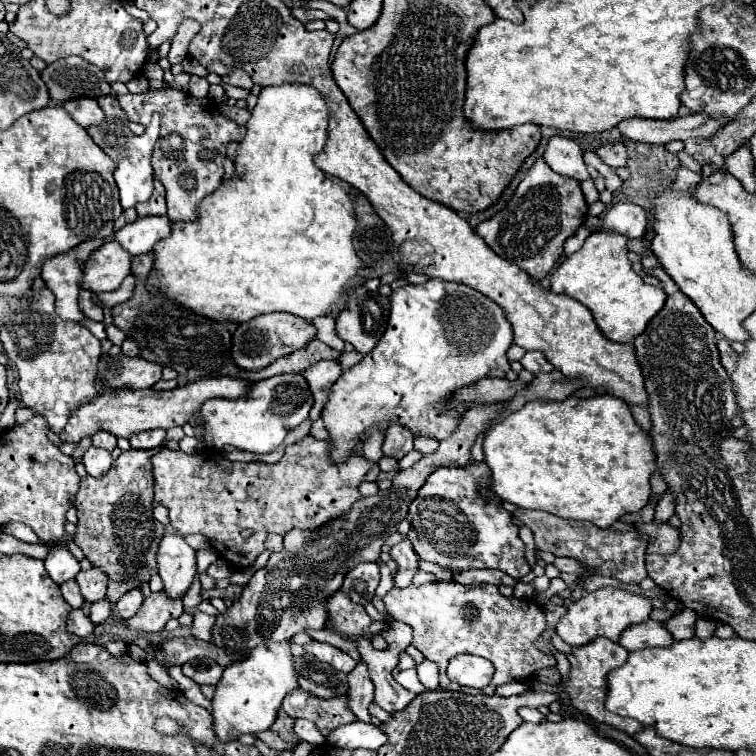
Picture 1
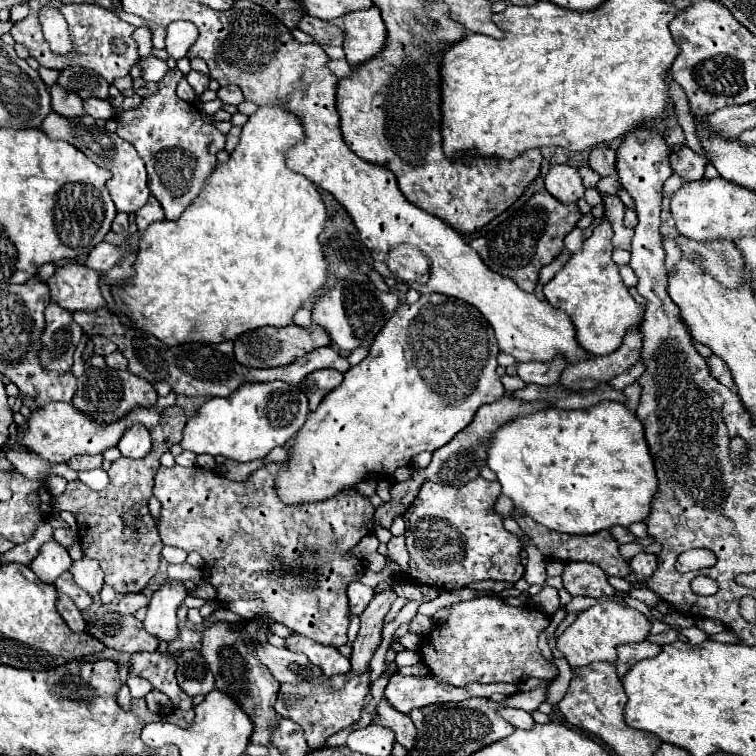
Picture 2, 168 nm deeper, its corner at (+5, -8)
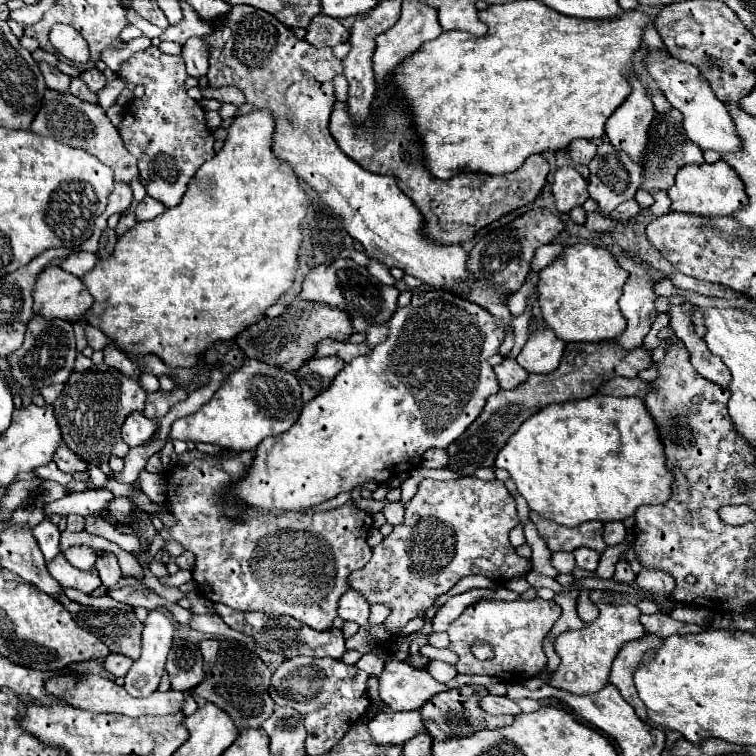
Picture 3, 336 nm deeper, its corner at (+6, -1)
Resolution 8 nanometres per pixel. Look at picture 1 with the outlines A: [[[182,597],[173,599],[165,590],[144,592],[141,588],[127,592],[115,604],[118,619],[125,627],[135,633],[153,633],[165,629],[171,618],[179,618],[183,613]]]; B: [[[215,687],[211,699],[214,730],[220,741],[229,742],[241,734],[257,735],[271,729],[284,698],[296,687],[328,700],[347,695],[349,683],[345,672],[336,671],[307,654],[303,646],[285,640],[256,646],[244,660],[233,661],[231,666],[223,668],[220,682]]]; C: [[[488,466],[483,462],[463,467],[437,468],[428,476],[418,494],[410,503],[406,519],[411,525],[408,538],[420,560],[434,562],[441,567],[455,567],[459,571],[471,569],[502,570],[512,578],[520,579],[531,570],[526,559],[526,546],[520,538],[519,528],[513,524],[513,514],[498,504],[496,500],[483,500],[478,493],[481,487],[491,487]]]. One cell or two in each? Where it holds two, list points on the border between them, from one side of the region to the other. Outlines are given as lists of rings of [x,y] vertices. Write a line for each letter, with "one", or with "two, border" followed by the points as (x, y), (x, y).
A: two, border (145, 594), (139, 609), (134, 615), (124, 621)
B: two, border (293, 644), (290, 649), (299, 686)
C: one

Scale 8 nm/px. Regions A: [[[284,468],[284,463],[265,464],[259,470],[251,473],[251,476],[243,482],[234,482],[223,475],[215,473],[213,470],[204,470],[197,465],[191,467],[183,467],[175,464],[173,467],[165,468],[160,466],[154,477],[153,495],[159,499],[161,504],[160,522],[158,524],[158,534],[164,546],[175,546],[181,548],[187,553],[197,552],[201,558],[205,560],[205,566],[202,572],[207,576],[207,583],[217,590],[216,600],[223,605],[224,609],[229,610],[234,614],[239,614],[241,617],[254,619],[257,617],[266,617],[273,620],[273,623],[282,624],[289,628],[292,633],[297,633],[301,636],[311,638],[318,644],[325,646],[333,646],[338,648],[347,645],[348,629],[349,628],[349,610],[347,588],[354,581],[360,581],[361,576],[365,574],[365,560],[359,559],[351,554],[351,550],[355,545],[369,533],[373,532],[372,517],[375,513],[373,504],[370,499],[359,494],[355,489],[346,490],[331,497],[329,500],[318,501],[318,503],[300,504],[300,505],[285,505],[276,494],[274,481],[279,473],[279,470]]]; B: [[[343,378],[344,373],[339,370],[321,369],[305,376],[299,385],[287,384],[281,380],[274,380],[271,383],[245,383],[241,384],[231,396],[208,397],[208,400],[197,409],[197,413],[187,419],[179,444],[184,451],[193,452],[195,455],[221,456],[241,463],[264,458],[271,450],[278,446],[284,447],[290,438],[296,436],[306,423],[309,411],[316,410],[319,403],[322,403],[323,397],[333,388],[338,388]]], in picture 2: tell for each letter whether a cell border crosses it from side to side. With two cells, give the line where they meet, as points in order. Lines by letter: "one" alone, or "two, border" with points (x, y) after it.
A: one
B: two, border (297, 385), (304, 393), (309, 410)

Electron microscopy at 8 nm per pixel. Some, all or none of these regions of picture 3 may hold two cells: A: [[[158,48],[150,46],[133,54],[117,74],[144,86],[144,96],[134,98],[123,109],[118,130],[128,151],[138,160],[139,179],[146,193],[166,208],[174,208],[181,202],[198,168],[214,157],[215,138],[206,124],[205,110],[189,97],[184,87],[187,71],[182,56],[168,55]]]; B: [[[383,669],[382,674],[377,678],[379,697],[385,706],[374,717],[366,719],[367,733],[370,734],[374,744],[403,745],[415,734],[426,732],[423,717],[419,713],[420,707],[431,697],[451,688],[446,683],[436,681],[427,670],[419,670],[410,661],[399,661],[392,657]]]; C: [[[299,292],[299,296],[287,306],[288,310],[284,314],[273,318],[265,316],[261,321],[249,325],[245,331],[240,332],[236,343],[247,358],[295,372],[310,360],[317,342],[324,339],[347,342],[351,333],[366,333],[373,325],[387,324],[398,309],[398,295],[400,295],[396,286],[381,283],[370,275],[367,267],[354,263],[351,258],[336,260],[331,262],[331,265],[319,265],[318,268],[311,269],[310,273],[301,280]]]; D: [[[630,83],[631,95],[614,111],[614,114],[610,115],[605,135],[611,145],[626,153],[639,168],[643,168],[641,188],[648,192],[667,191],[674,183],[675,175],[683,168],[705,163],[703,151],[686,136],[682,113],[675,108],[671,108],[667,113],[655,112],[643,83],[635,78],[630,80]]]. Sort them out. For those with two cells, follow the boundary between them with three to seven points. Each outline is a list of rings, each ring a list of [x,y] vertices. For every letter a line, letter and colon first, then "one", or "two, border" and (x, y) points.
A: one
B: two, border (384, 709), (394, 711), (418, 710)
C: two, border (298, 296), (302, 301), (325, 303), (332, 307), (338, 307), (346, 314), (352, 332)
D: two, border (655, 112), (648, 129), (647, 148), (642, 158), (644, 162), (643, 167)

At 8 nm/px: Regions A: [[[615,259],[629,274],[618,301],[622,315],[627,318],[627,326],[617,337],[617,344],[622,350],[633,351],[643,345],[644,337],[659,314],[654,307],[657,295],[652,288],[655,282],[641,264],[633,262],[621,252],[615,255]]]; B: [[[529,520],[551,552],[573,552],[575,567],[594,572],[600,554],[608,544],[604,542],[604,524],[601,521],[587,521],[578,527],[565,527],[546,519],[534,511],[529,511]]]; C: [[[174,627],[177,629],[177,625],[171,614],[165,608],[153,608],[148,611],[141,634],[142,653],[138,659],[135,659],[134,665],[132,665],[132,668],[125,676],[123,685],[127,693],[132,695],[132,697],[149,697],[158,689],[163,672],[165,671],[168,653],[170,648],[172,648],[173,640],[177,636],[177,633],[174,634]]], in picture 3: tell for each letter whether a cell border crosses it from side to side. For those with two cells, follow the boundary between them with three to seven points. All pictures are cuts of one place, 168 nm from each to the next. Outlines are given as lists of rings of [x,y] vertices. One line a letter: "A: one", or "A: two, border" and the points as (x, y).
A: one
B: two, border (572, 551), (579, 547), (588, 547), (599, 554)
C: one

